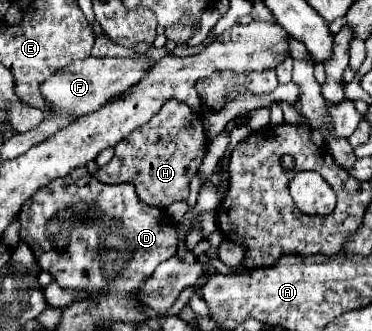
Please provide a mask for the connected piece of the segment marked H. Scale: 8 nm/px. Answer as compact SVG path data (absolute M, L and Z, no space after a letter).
M168 101L158 115L150 119L150 123L138 127L128 137L124 137L114 147L114 157L102 169L96 169L94 179L104 183L122 183L128 181L136 187L138 199L166 209L174 201L182 201L188 197L188 185L196 175L202 157L206 155L206 135L202 127L202 119L192 119L190 107L178 101Z

